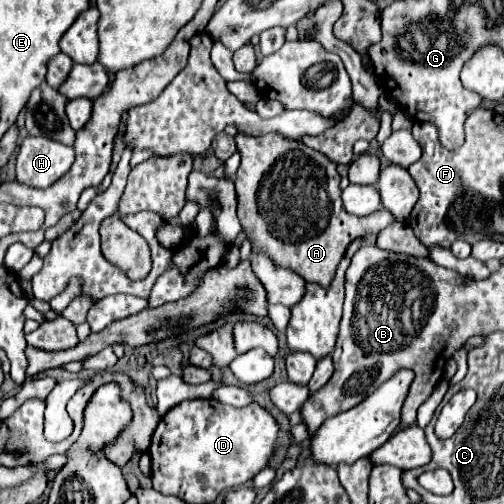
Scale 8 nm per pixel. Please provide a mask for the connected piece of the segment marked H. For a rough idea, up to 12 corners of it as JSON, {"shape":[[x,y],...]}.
{"shape":[[26,137],[16,181],[46,189],[74,163],[74,149]]}

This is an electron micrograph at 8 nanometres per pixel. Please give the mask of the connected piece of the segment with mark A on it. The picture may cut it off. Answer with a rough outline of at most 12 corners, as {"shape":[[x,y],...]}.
{"shape":[[238,133],[254,253],[328,287],[356,237],[394,223],[342,205],[320,151]]}

